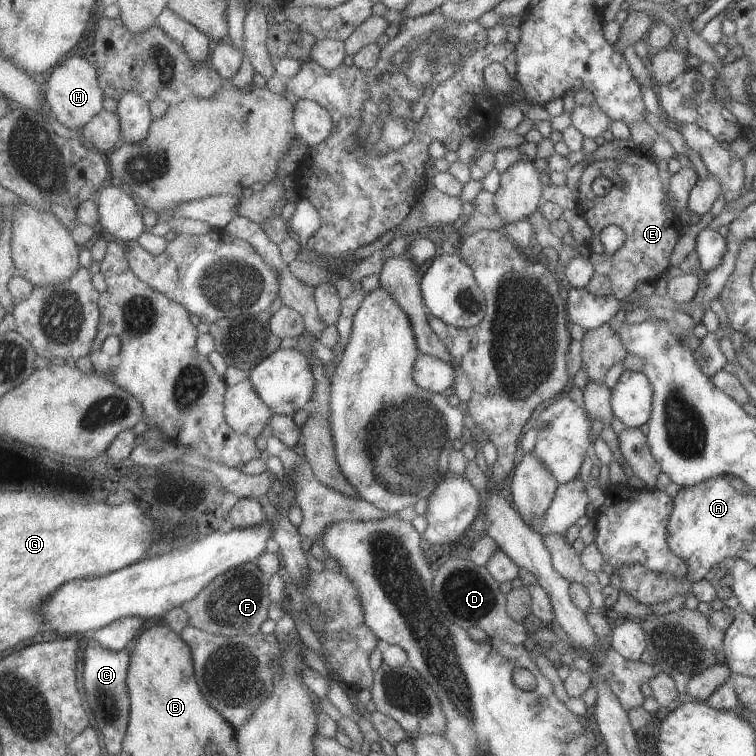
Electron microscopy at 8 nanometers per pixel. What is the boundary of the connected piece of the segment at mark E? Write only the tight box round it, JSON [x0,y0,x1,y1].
[573,150,682,301]

